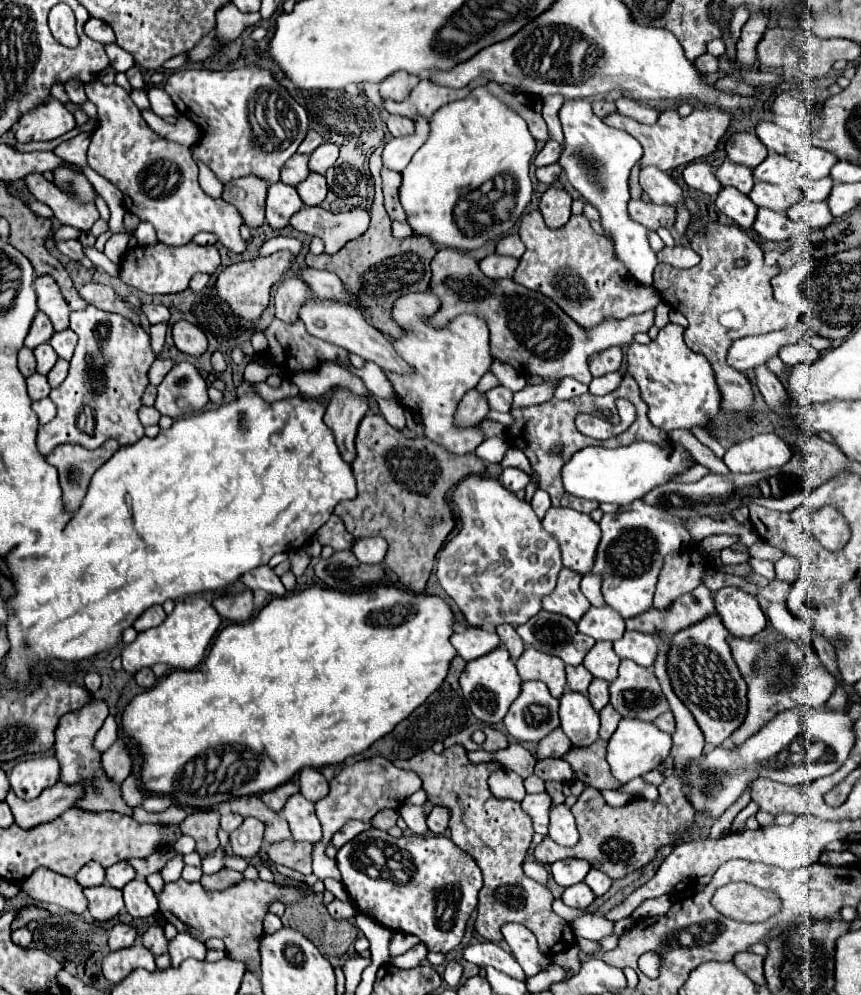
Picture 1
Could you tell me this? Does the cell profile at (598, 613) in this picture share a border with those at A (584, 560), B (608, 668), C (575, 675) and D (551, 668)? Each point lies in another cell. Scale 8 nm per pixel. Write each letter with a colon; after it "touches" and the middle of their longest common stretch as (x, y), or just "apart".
A: apart
B: touches (605, 640)
C: apart
D: apart

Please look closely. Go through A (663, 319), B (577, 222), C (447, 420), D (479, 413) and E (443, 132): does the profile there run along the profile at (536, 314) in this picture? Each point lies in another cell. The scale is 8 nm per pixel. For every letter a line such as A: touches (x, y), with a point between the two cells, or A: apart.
A: touches (654, 316)
B: touches (569, 315)
C: touches (459, 315)
D: apart
E: touches (454, 248)

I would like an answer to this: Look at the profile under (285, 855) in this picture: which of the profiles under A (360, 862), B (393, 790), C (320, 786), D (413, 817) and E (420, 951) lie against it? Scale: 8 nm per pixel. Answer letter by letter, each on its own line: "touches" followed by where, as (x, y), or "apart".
A: apart
B: touches (312, 858)
C: apart
D: apart
E: apart

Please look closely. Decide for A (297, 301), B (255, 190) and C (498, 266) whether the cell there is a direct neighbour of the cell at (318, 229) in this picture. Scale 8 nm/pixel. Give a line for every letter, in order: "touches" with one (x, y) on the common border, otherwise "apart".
A: apart
B: apart
C: apart

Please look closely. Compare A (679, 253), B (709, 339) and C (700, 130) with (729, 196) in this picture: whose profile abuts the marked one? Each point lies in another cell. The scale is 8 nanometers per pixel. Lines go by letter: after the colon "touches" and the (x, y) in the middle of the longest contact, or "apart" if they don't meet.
A: apart
B: touches (739, 226)
C: apart

